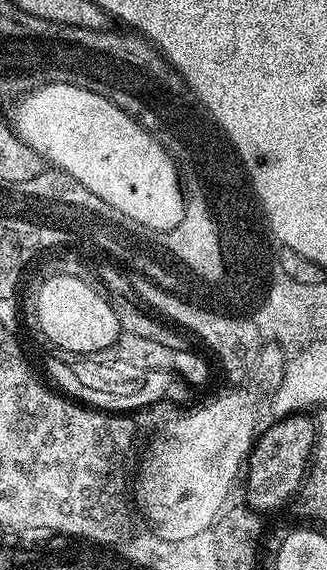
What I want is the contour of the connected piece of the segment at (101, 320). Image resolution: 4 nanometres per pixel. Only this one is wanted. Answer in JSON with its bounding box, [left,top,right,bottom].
[34,278,121,353]

